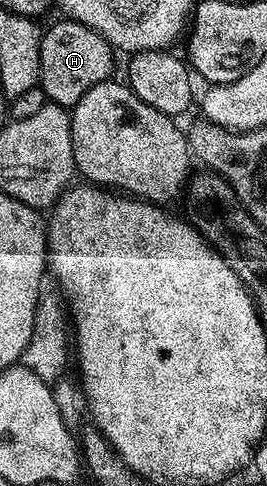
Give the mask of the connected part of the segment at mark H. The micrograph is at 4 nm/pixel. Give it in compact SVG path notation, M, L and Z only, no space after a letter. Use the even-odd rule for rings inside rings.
M60 20L41 36L39 72L41 90L52 105L71 108L95 84L110 81L113 70L114 47L108 40L87 28L82 22Z

